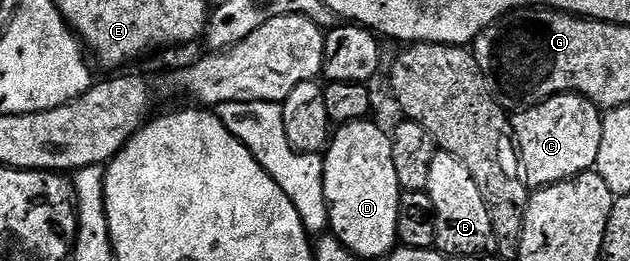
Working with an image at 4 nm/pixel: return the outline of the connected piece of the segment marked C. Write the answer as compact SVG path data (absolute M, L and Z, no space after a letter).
M565 92L562 96L550 96L537 106L510 117L515 146L519 149L522 175L532 189L538 190L562 180L573 180L582 172L590 172L597 162L597 150L601 150L601 126L603 117L599 105L584 96Z

